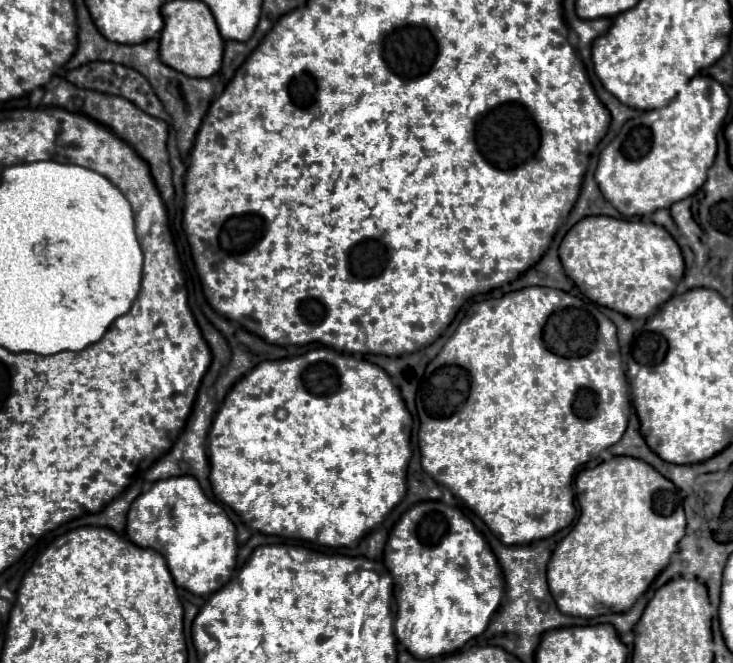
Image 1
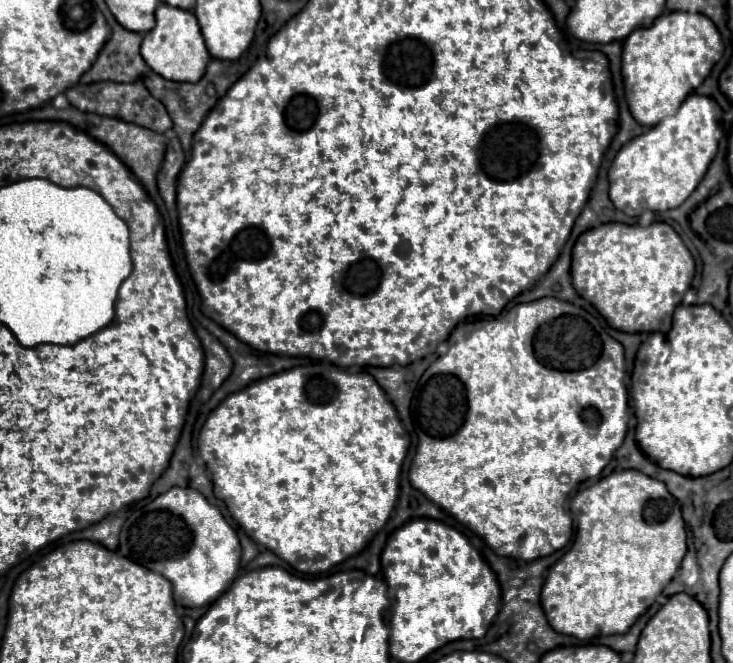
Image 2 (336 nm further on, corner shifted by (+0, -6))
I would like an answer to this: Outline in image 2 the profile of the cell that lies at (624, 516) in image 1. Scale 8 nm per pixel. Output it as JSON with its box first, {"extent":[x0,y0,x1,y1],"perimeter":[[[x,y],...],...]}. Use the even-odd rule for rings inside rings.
{"extent":[541,470,687,640],"perimeter":[[[621,470],[601,478],[595,486],[581,490],[571,500],[571,514],[577,518],[575,540],[571,550],[551,566],[541,590],[541,606],[549,626],[555,632],[579,640],[625,634],[663,592],[687,552],[687,530],[681,518],[681,506],[663,482],[637,470]]]}

